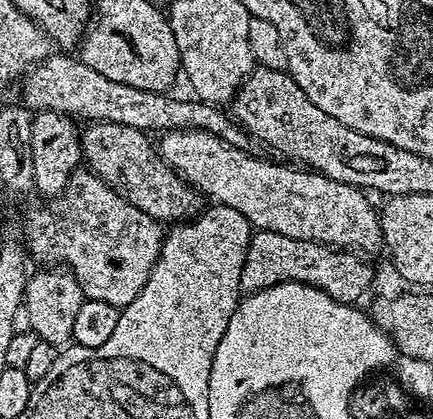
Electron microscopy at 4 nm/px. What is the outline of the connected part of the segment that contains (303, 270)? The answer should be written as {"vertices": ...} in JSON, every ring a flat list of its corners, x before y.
{"vertices":[[256,230,248,245,246,260,242,266,240,289,245,295,250,295,283,282,305,282,307,286,313,286,322,292,326,292,326,296,330,296,335,302,356,304,359,303,359,298,372,286,372,266,368,262,363,262,359,257,363,258,359,253,326,246,322,242,294,240,294,236,282,236,282,232]]}

